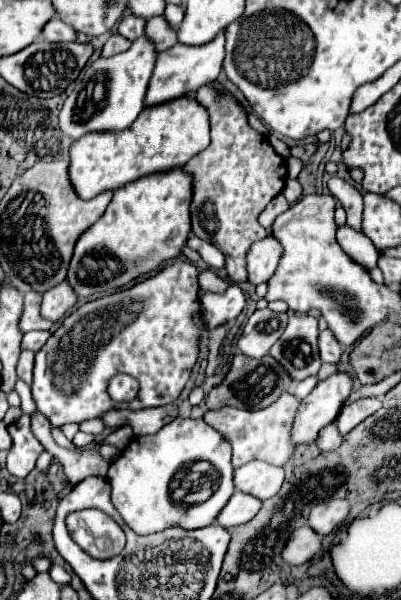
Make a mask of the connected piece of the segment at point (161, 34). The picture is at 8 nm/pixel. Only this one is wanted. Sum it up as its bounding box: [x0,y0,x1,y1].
[145,16,177,52]

